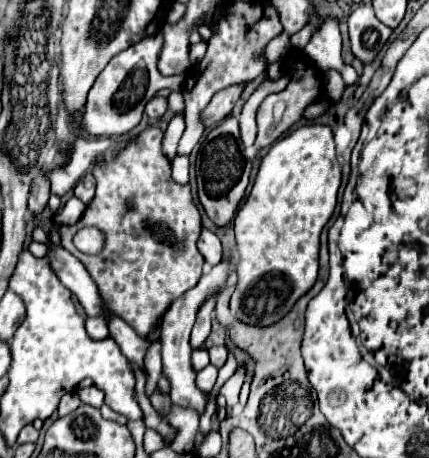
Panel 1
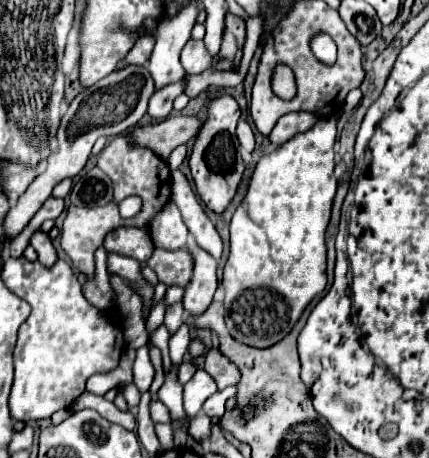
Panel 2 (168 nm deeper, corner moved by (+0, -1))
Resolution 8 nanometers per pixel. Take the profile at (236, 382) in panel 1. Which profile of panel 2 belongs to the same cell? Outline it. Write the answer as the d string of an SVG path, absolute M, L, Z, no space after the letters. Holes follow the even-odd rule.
M226 387L226 389L222 389L222 391L218 391L218 393L214 393L206 403L204 403L204 407L202 407L202 411L208 415L208 417L222 417L224 415L224 411L226 411L226 399L230 399L230 397L234 397L236 395L236 387Z

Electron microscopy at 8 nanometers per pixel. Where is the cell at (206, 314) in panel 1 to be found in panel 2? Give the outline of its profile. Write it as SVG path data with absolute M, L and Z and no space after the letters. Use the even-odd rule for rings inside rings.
M192 245L190 255L194 259L194 269L192 269L192 279L188 287L184 289L184 309L188 315L200 315L212 301L214 291L218 287L216 283L216 259L208 255L202 247Z

